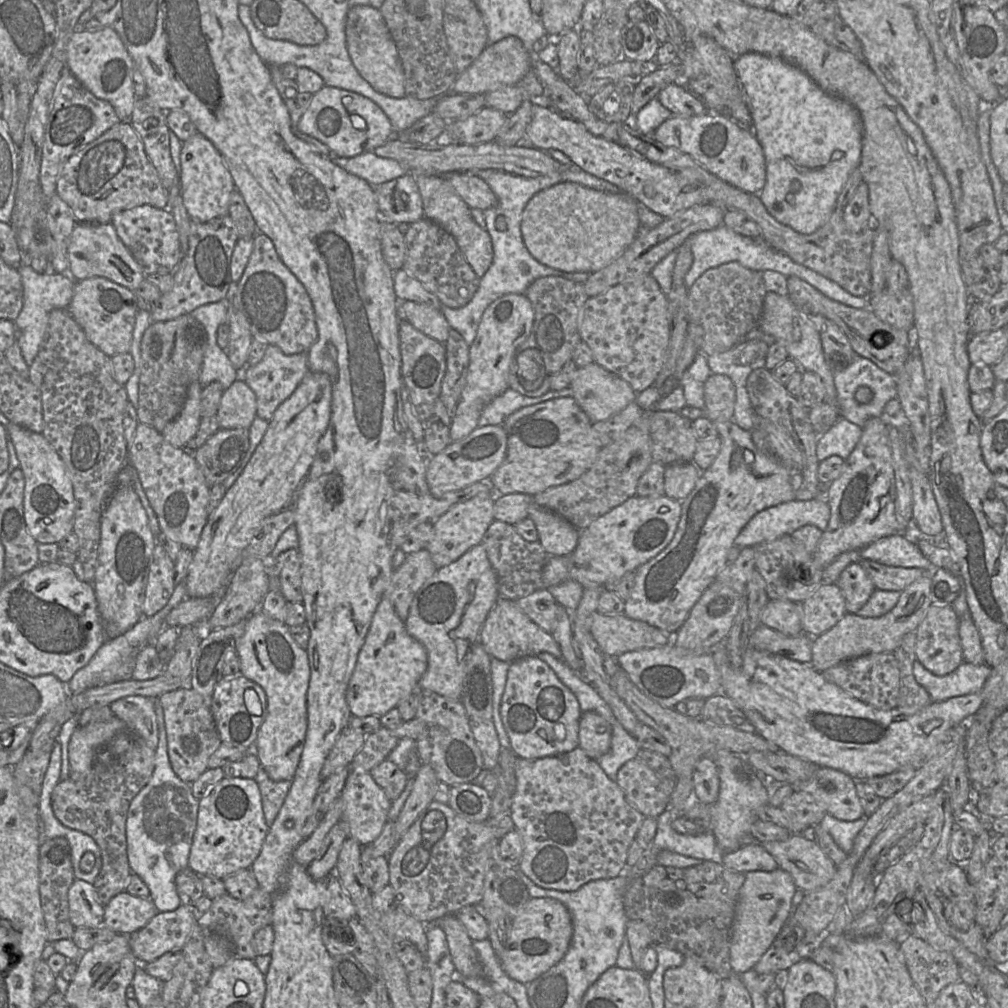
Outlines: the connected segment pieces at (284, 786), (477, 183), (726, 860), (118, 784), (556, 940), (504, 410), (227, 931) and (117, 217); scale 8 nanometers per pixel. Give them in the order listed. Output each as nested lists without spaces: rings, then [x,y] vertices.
[[[260,767],[254,780],[257,782],[261,798],[265,821],[270,827],[275,821],[285,798],[291,788],[291,780],[273,781],[263,767]]]
[[[465,172],[445,175],[461,199],[470,207],[484,211],[495,207],[498,199],[485,180]]]
[[[754,842],[721,855],[721,863],[740,873],[750,871],[773,871],[778,868],[775,858],[761,845]]]
[[[133,733],[117,734],[95,754],[94,763],[85,776],[60,780],[51,794],[51,806],[55,817],[66,827],[91,836],[101,851],[102,866],[93,886],[97,900],[105,906],[114,896],[125,891],[130,870],[127,857],[126,818],[133,798],[148,783],[154,771],[155,750]]]
[[[530,898],[513,919],[503,953],[498,957],[506,974],[528,985],[559,963],[571,943],[572,918],[568,909],[553,898]]]
[[[508,387],[483,409],[478,426],[502,425],[509,415],[521,408],[561,397],[572,397],[572,390],[565,388],[559,391],[548,391],[539,397],[528,397]]]
[[[258,887],[244,900],[233,898],[228,893],[213,899],[210,908],[198,915],[197,922],[203,929],[227,938],[234,947],[235,957],[254,960],[257,955],[252,947],[253,936],[259,929],[271,925],[272,914],[272,896]]]
[[[150,205],[137,206],[116,213],[110,223],[145,276],[172,274],[175,271],[182,258],[182,250],[174,216],[168,209]]]

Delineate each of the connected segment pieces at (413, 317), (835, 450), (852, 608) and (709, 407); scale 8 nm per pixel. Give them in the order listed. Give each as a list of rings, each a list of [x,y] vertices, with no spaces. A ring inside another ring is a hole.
[[[400,301],[399,311],[415,329],[443,345],[446,343],[450,326],[441,310],[427,304]]]
[[[840,418],[825,434],[818,437],[816,454],[821,462],[830,456],[839,456],[846,460],[863,434],[863,428]]]
[[[859,563],[848,565],[840,574],[836,585],[840,588],[847,613],[857,613],[875,591],[875,585]]]
[[[711,374],[704,384],[706,417],[711,421],[729,421],[734,415],[736,388],[727,375]]]

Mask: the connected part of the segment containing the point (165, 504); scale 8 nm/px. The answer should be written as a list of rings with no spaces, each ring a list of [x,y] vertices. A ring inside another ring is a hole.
[[[139,423],[128,451],[127,465],[137,471],[161,532],[194,551],[207,523],[210,488],[196,459],[169,444],[155,428]]]

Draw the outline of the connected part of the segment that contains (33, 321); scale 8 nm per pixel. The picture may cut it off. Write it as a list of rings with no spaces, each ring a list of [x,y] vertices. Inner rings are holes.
[[[28,263],[19,268],[23,286],[23,306],[14,322],[16,329],[15,342],[21,349],[22,356],[28,366],[37,357],[43,335],[48,325],[49,313],[54,309],[67,309],[73,298],[76,280],[68,274],[57,274],[53,271],[37,273]]]

